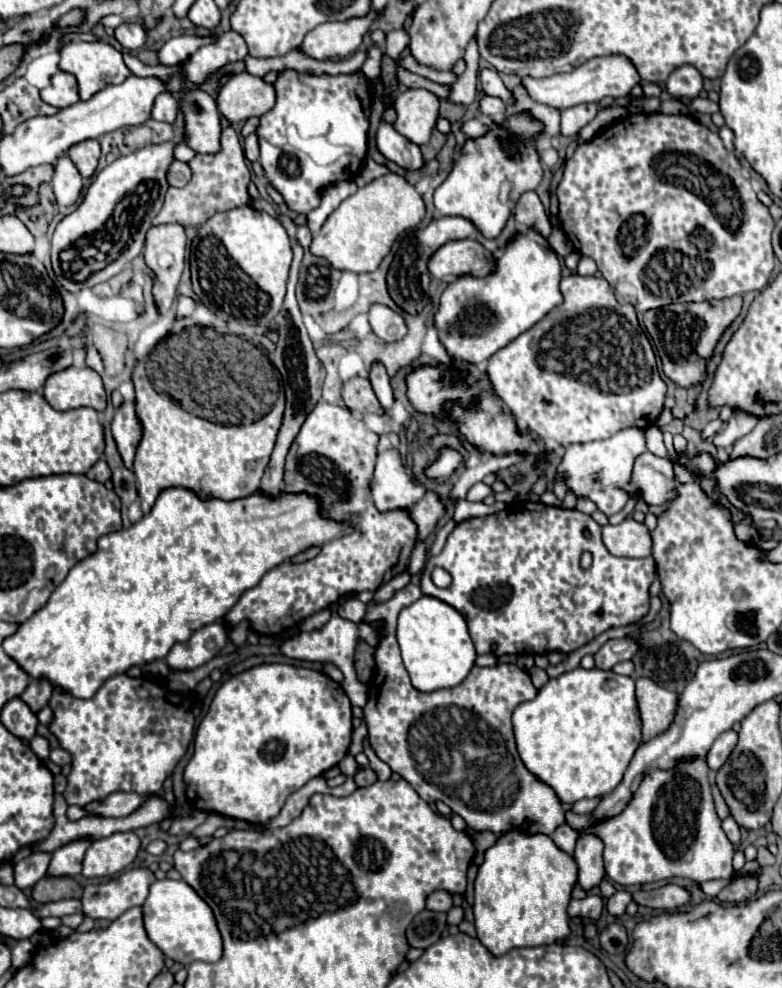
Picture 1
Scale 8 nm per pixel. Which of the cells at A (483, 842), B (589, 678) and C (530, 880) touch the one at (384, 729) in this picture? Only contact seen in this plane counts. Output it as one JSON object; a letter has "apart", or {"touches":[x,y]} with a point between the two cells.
{"A":{"touches":[488,831]},"B":{"touches":[521,758]},"C":{"touches":[529,828]}}

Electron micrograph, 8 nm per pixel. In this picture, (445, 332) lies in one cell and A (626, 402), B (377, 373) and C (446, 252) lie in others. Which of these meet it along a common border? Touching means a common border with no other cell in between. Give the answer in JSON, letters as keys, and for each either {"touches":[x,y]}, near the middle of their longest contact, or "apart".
{"A":{"touches":[535,323]},"B":"apart","C":{"touches":[477,275]}}

